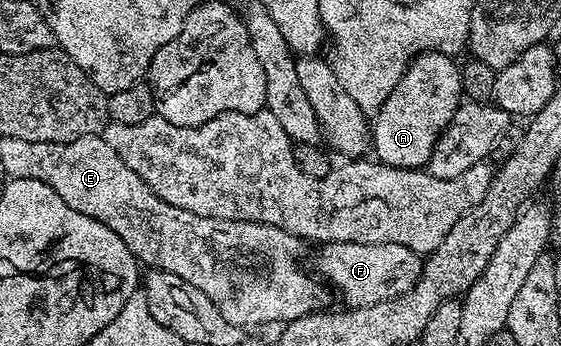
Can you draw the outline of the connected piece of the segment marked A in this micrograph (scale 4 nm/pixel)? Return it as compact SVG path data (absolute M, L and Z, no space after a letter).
M421 51L411 60L401 81L397 81L397 89L389 93L385 105L373 116L371 141L378 162L390 167L426 168L435 142L447 130L464 98L461 67L455 62L440 51Z

